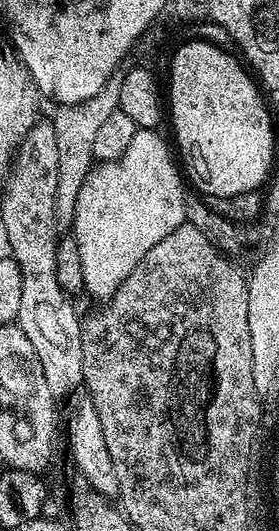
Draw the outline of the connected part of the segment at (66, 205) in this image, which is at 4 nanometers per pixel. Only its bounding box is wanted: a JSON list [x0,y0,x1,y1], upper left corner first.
[51,75,121,231]

